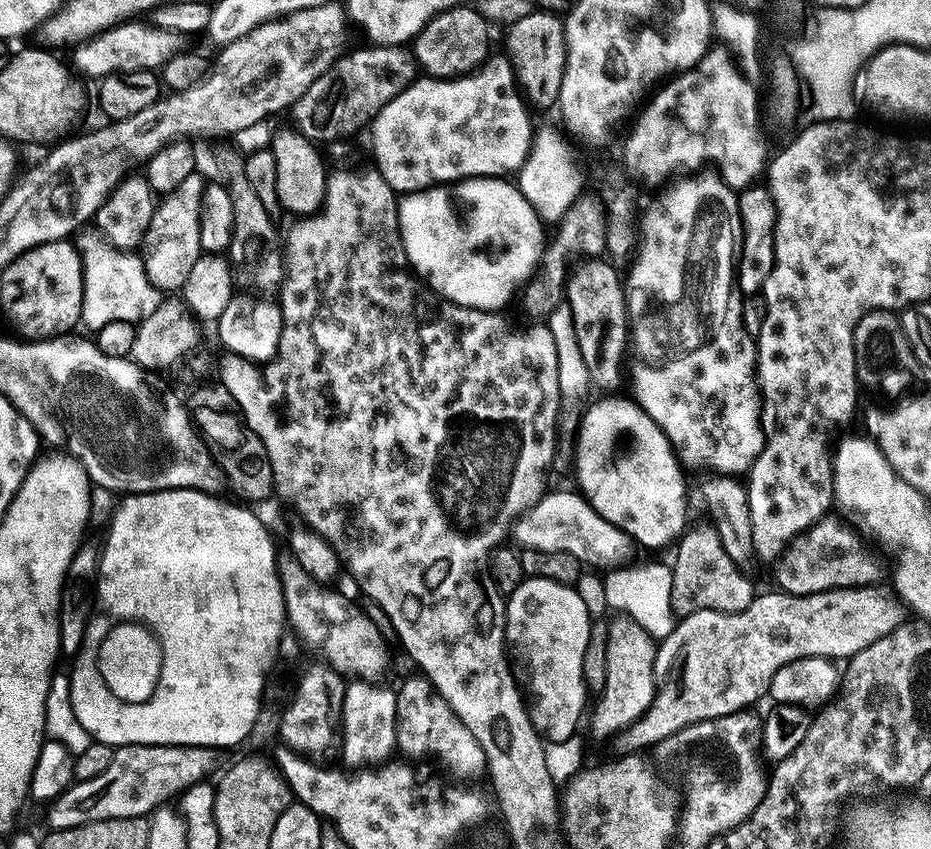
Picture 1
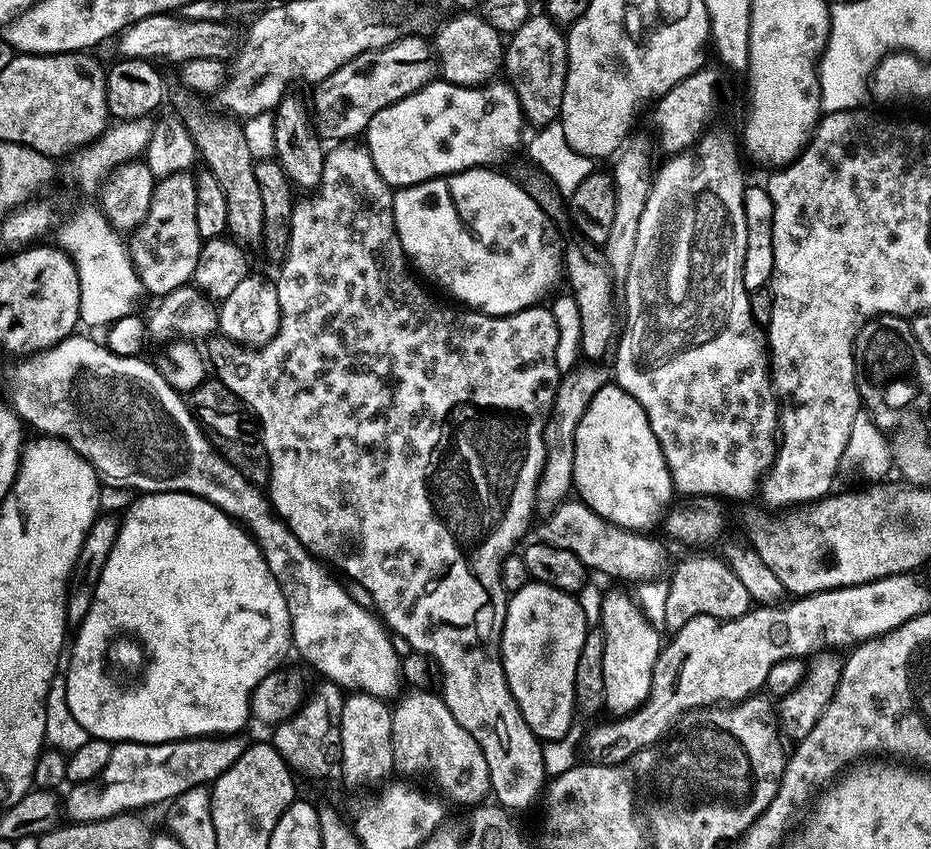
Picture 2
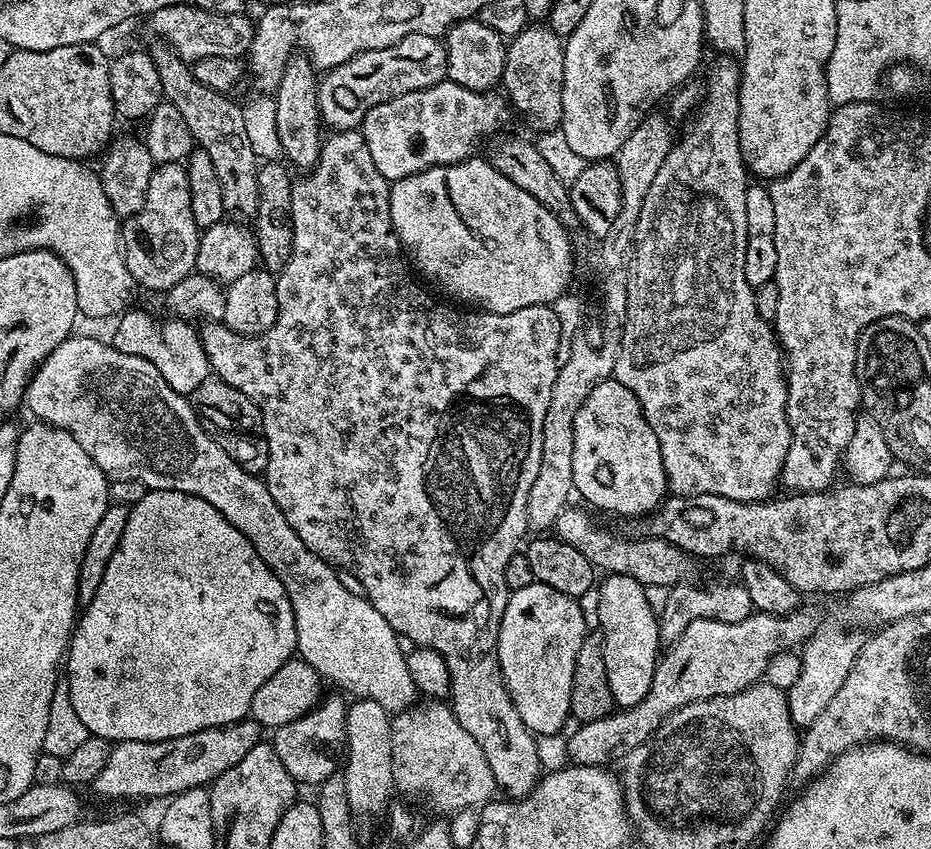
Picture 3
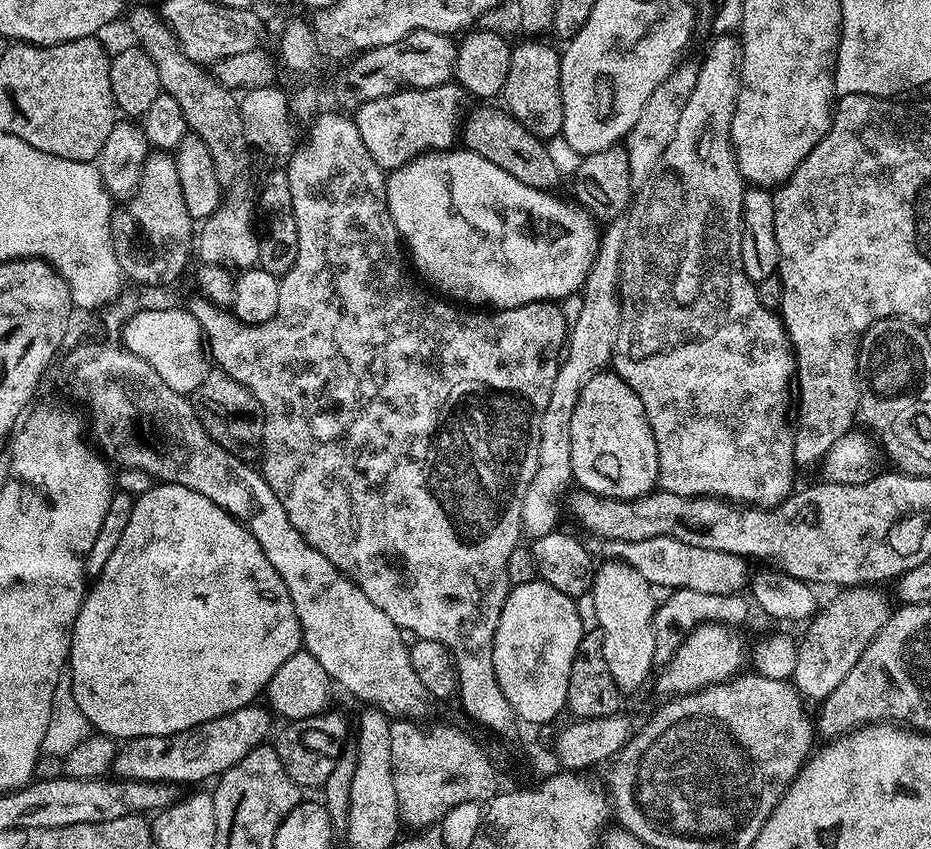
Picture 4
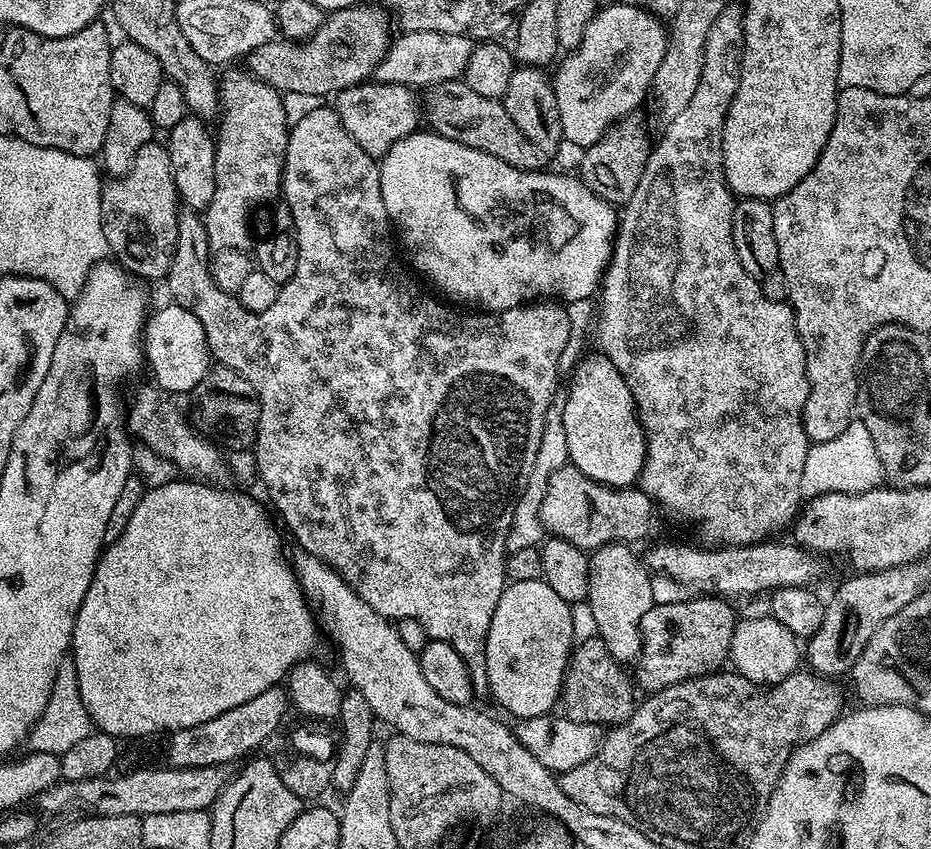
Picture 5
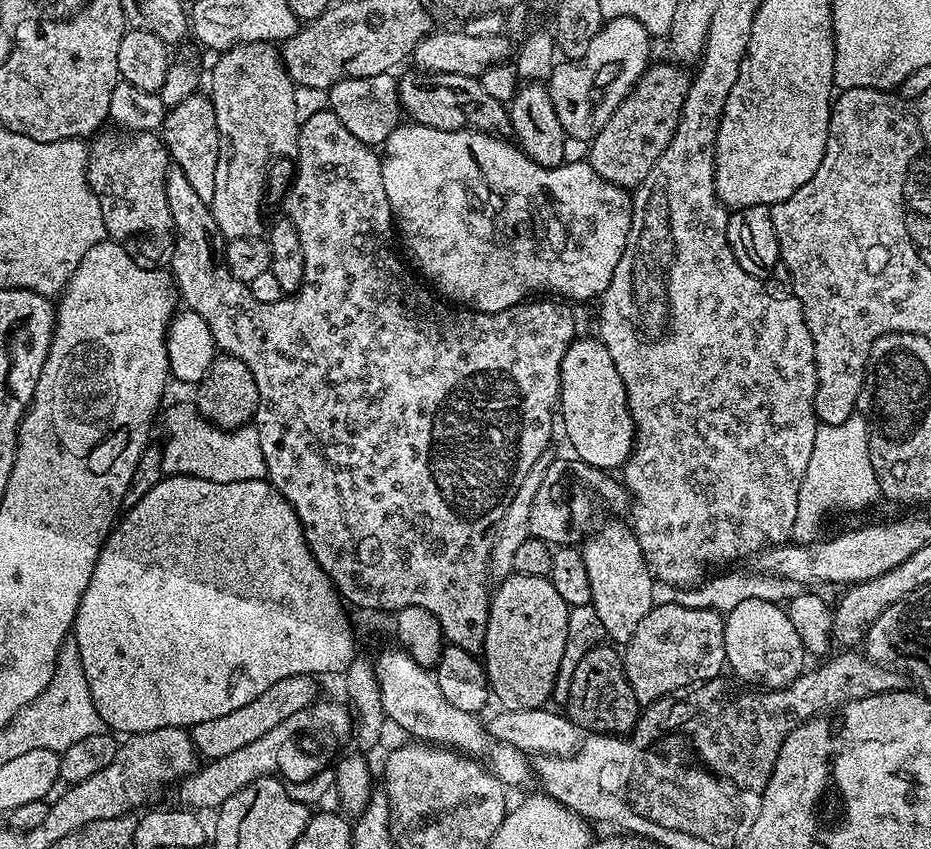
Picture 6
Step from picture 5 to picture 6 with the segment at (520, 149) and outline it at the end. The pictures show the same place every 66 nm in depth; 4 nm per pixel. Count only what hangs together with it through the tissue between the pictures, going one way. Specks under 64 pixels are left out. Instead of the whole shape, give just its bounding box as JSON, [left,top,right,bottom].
[396,70,512,138]

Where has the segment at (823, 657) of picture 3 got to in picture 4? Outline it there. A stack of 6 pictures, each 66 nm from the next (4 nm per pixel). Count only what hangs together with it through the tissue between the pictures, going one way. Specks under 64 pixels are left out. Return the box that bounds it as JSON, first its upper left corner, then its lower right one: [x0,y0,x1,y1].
[792,586,891,701]

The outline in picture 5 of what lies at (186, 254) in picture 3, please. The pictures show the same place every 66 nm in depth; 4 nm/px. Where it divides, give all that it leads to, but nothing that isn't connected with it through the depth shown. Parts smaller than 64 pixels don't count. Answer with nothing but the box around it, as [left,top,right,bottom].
[100,142,182,281]

